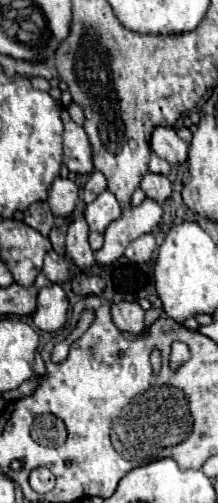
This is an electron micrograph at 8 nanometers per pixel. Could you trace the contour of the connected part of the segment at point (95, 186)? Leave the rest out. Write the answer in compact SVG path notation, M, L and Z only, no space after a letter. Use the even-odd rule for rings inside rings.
M93 172L91 176L89 176L89 180L85 182L85 186L83 186L83 200L89 204L89 202L93 202L103 190L107 190L107 180L105 180L105 176L101 174L101 172Z

